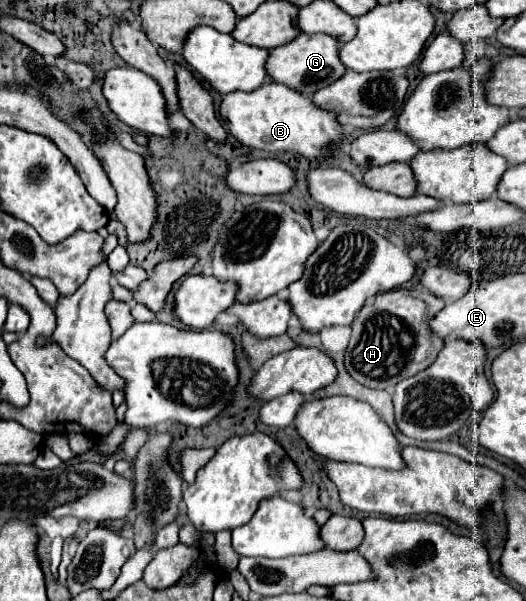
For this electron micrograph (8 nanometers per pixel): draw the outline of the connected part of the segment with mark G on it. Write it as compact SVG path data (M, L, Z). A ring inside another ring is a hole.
M299 34L293 42L269 50L265 68L275 82L281 82L305 96L313 96L317 90L333 84L347 70L339 58L337 38L327 34Z

